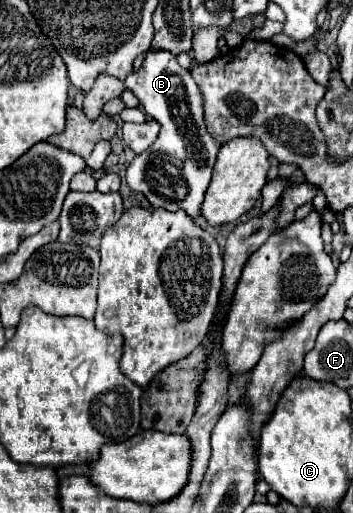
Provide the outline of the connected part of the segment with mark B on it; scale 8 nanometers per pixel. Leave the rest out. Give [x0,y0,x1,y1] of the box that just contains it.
[124,51,220,217]

